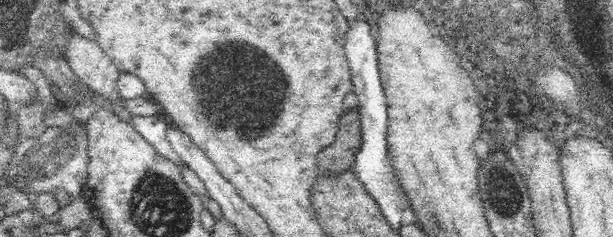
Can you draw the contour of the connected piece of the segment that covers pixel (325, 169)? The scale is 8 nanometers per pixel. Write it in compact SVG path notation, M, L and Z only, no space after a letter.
M358 107L344 113L338 124L334 142L323 148L317 157L319 171L327 176L336 176L352 170L362 146L362 121Z

